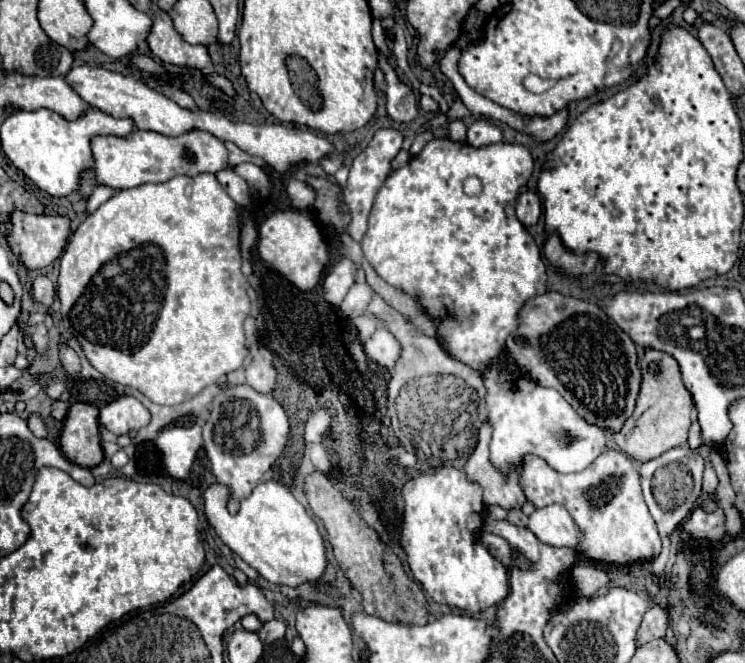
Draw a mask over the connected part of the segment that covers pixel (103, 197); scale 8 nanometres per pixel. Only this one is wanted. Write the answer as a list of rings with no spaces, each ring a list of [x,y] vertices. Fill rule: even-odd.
[[[99,185],[99,187],[95,187],[95,191],[91,193],[91,197],[89,197],[89,201],[87,201],[87,215],[91,215],[91,213],[95,213],[97,211],[97,207],[101,205],[101,203],[105,203],[111,195],[115,193],[115,189],[111,189],[111,187],[105,187],[105,185]]]

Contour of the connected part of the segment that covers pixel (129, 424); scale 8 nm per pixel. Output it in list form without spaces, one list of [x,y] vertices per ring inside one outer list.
[[[121,395],[115,401],[107,403],[99,411],[99,421],[113,433],[123,435],[127,431],[137,431],[149,423],[149,411],[141,405],[139,399],[131,395]]]

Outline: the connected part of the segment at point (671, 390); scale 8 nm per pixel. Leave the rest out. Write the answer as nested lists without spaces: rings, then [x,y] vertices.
[[[647,349],[641,359],[641,391],[637,399],[637,407],[631,419],[623,423],[623,427],[613,435],[613,441],[625,451],[629,457],[637,461],[649,461],[651,457],[659,457],[671,447],[687,445],[687,431],[691,427],[691,413],[695,409],[693,395],[687,391],[679,363],[663,351]]]

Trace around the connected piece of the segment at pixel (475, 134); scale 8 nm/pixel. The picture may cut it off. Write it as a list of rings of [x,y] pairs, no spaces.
[[[477,120],[467,131],[467,143],[473,147],[485,147],[499,141],[501,141],[501,131],[488,120]]]

